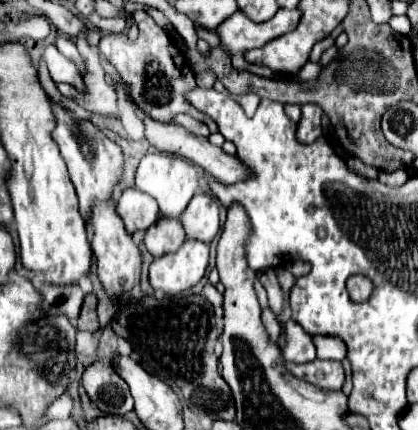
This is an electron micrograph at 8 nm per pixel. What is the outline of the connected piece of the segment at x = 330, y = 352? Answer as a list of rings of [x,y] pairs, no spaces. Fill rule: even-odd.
[[[313,335],[313,345],[317,347],[317,357],[319,359],[337,359],[337,361],[341,361],[345,357],[345,343],[337,337]]]

